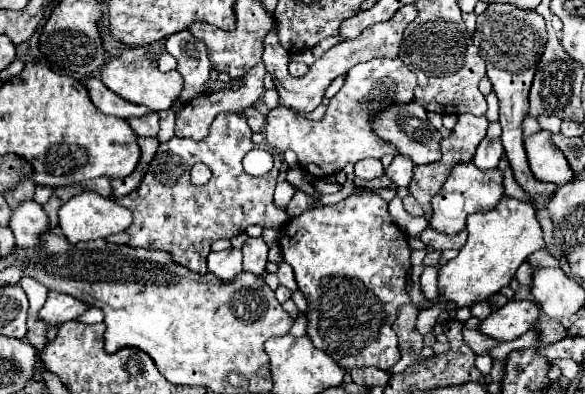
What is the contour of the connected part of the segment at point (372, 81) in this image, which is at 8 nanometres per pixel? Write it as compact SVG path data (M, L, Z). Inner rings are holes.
M374 59L358 63L346 73L344 87L330 99L326 117L320 121L308 121L300 115L294 115L286 107L276 107L268 113L264 135L266 141L278 151L292 149L298 155L298 163L304 171L310 171L314 177L326 177L342 171L348 163L358 163L366 157L382 159L384 155L394 155L394 145L382 141L372 129L372 117L382 109L396 103L416 101L416 75L400 59ZM374 109L374 113L366 113Z

